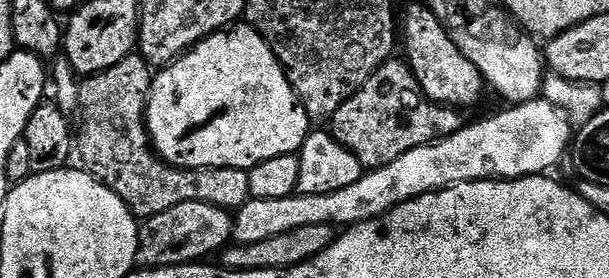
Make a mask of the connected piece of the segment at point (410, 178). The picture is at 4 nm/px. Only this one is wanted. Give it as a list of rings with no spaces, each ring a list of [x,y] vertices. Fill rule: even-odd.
[[[536,98],[504,107],[504,112],[488,120],[468,123],[457,134],[434,144],[426,144],[409,154],[401,154],[397,162],[389,162],[384,168],[364,171],[363,177],[345,190],[320,196],[273,198],[272,200],[248,200],[234,213],[234,243],[252,244],[265,242],[277,234],[297,230],[297,226],[329,224],[350,226],[362,220],[384,216],[386,212],[417,198],[426,192],[436,192],[461,182],[474,180],[516,180],[522,176],[538,176],[550,173],[559,159],[566,157],[573,140],[573,125],[567,113],[554,108],[548,100]]]

